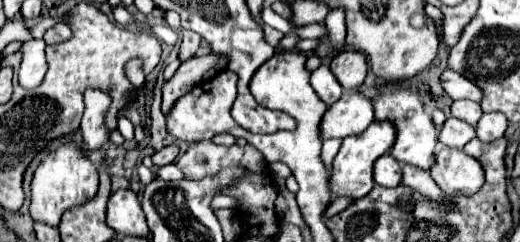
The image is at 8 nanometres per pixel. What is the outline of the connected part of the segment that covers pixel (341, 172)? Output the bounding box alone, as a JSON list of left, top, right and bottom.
[328,122,396,200]

